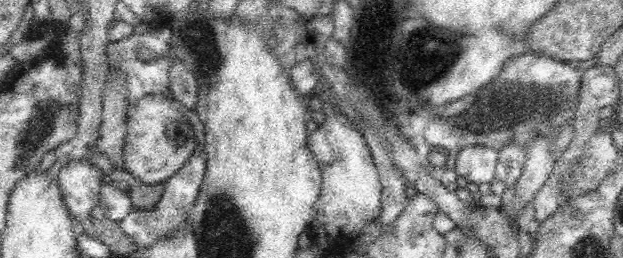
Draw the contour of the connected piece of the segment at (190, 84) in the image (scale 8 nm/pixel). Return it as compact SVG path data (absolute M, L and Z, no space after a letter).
M174 61L169 68L171 94L188 108L189 111L196 107L197 81L196 76L190 74L189 69L180 61Z

